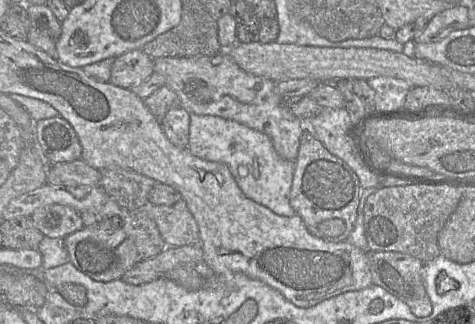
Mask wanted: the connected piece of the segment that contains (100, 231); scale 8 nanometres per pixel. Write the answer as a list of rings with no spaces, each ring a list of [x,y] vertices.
[[[146,207],[129,211],[123,218],[114,216],[84,226],[64,238],[69,262],[79,271],[96,281],[120,279],[125,272],[142,260],[156,256],[167,246]]]

